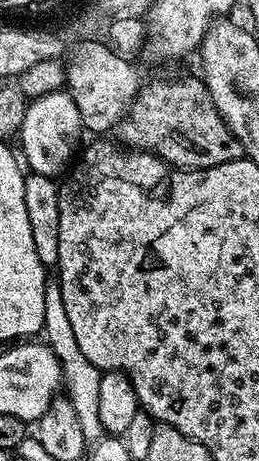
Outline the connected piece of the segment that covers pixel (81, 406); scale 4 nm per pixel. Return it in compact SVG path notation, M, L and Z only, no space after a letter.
M53 274L48 275L45 284L45 322L42 335L63 368L65 396L70 400L73 410L79 412L81 430L89 438L102 437L104 431L101 418L97 414L97 390L101 373L93 366L93 362L89 362L89 358L85 358L85 354L81 354L81 346L77 346L77 338L73 338L73 326L69 326L69 317L65 314L65 302L62 301L59 279Z

